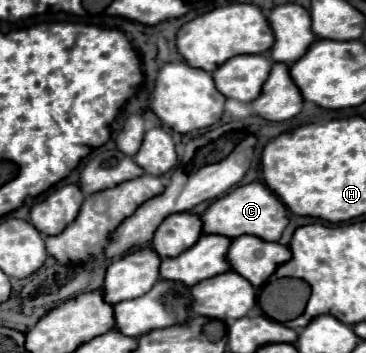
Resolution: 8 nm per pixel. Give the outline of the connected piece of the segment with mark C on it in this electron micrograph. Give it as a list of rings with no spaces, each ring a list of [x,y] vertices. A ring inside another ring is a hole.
[[[250,182],[246,186],[238,186],[228,194],[220,196],[200,214],[200,220],[202,220],[204,234],[218,234],[226,238],[238,238],[250,234],[268,242],[278,242],[282,230],[288,224],[284,204],[262,182]]]

